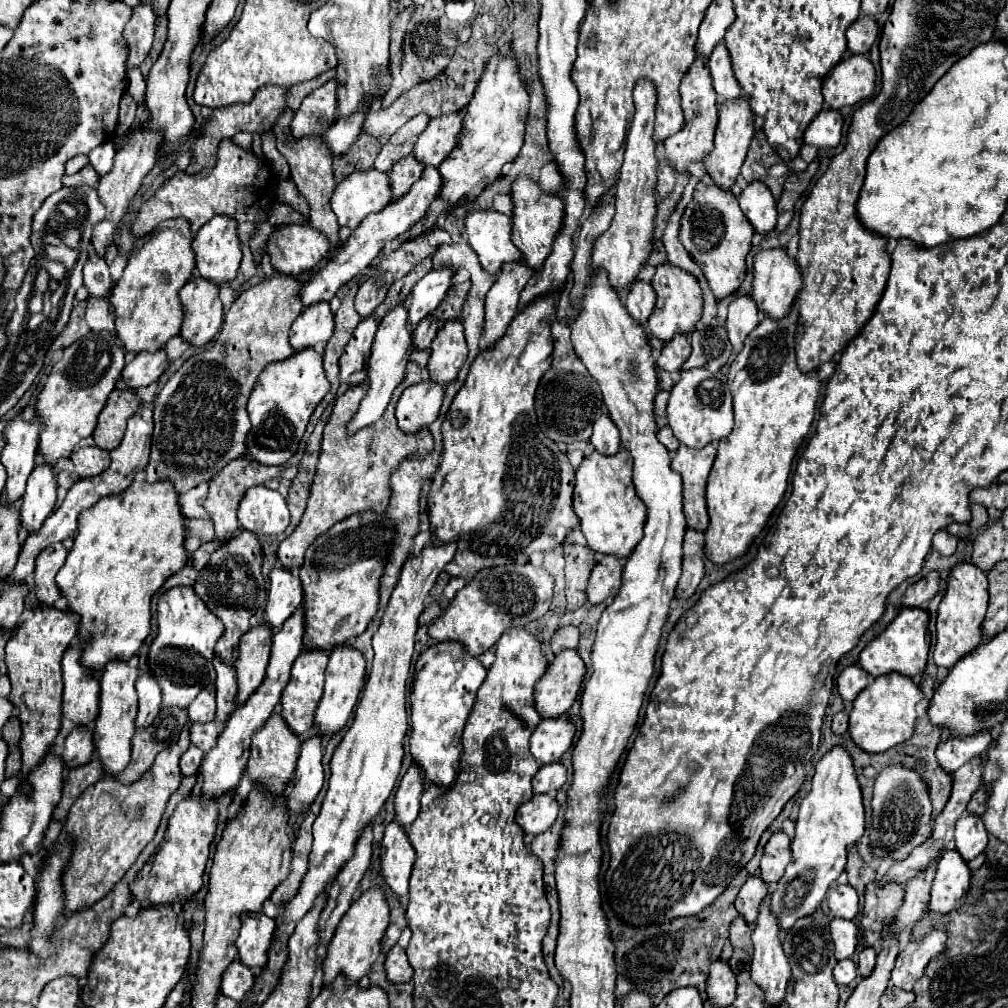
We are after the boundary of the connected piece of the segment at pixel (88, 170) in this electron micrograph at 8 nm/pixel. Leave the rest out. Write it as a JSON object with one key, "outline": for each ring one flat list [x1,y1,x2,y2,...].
{"outline":[[86,165,82,171,78,171,76,175,64,175,64,187,70,187,70,185,82,185,82,183,86,183,86,185,90,185,90,187,96,187,98,185,98,175,96,175,96,171,90,167,90,165]]}

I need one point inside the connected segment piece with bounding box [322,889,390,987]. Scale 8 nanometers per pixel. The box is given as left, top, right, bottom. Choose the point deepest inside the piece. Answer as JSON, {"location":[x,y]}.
{"location":[355,946]}

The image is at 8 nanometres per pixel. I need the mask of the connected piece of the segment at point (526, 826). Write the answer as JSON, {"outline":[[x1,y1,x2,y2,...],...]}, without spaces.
{"outline":[[534,795,528,803,520,805,516,811,516,823,524,833,540,835,552,827,558,817,558,803,550,795]]}

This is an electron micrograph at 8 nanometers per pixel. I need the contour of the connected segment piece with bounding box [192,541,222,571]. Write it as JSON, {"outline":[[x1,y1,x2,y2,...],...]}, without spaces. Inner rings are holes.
{"outline":[[212,541,212,543,202,543,202,545,194,551,194,555,192,555,192,567,194,567,196,571,202,571,204,565,208,563,212,551,216,551,220,545,222,545,222,541,216,541,216,543,214,543,214,541]]}

